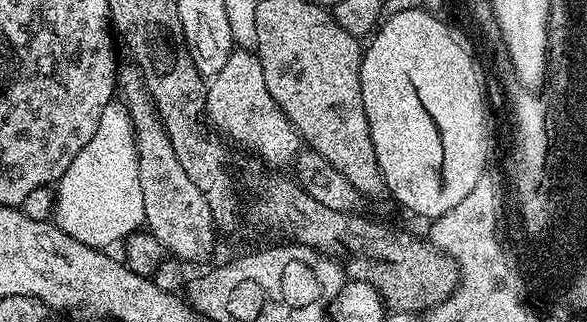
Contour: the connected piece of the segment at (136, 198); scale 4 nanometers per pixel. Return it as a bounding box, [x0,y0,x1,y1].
[52,102,144,250]

